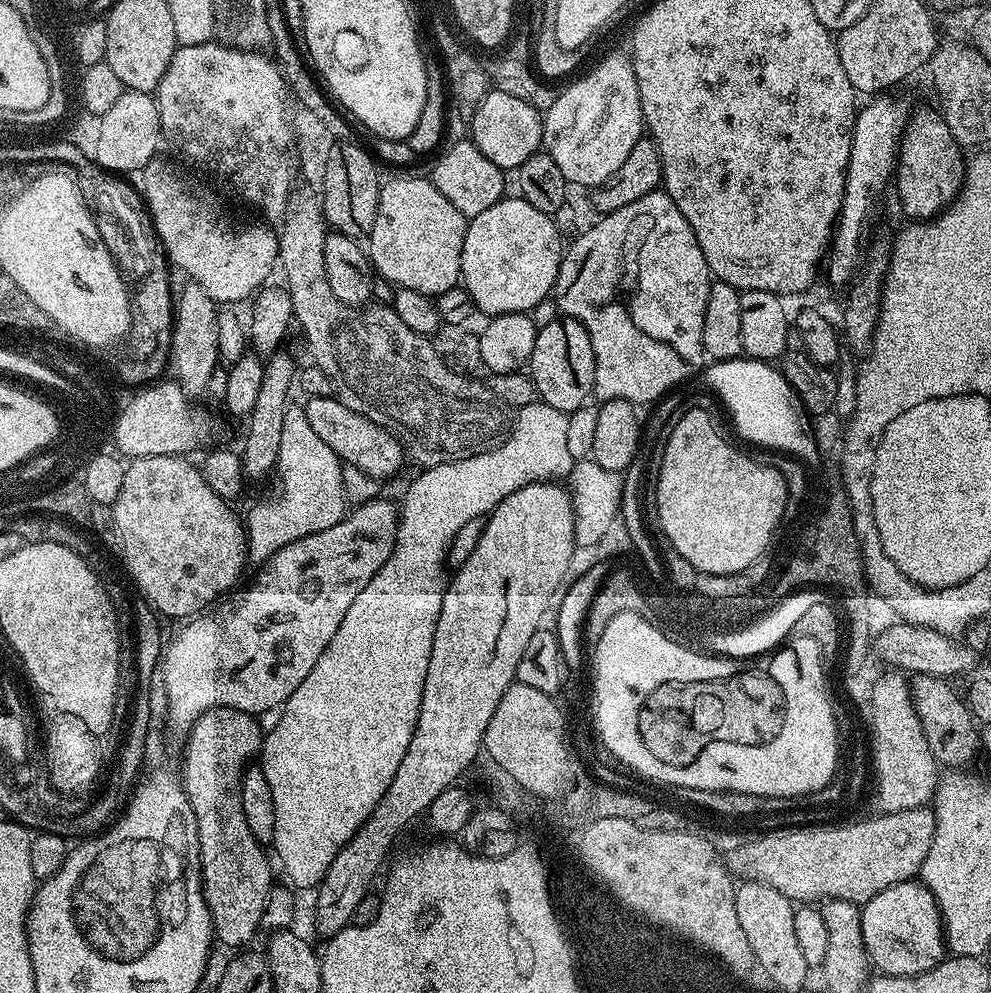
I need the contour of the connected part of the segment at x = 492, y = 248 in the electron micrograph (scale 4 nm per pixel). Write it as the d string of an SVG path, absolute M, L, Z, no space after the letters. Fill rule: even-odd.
M519 198L499 200L490 210L471 217L467 221L462 242L462 262L460 278L462 286L470 294L472 307L477 313L485 312L485 317L514 314L515 312L531 313L543 300L552 296L552 287L556 285L560 263L566 251L562 233L556 227L556 221L542 210L534 210L530 202Z

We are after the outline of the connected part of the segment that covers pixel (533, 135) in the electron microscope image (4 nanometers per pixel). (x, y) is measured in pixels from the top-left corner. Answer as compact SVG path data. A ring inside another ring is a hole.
M490 90L471 118L470 139L478 146L478 150L482 150L482 154L486 154L486 158L490 158L490 162L494 162L494 166L505 170L518 169L522 162L526 162L526 158L541 151L544 139L541 113L530 106L530 102L514 98L514 94Z

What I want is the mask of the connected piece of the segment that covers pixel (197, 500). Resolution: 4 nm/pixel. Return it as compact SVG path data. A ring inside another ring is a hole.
M183 455L138 456L125 467L122 490L119 491L117 500L111 504L111 527L114 529L114 536L122 548L125 562L131 565L131 571L135 573L136 579L140 580L142 594L153 609L157 608L164 616L192 618L197 614L203 613L209 606L215 605L221 597L231 593L237 587L236 579L243 574L244 564L246 565L246 561L248 560L248 538L241 517L239 520L232 513L232 507L233 505L229 501L223 500L221 496L214 494L214 490L210 490L210 486L206 486L206 478L203 471L197 465L195 468L188 461L188 458L185 458Z

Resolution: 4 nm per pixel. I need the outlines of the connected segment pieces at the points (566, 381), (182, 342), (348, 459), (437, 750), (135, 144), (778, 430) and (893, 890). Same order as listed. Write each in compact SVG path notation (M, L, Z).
M560 316L549 324L539 325L534 338L533 354L528 359L530 383L541 401L554 410L575 414L596 387L594 378L594 346L590 346L590 334L582 322L569 316Z
M187 281L174 304L172 350L170 358L176 370L176 382L189 400L196 400L207 393L212 372L218 368L220 359L217 346L217 322L219 309L200 284Z
M335 395L307 397L303 410L318 438L322 438L345 465L353 464L358 471L376 480L384 480L399 470L400 463L405 463L404 445L392 433L370 422L356 408L347 408Z
M541 482L539 484L527 484L518 490L514 490L514 494L510 494L506 497L505 500L492 511L487 519L484 520L482 538L478 538L478 546L474 546L474 554L470 554L470 558L466 558L466 562L462 562L458 565L455 569L456 577L454 577L453 580L451 577L451 579L447 581L444 589L444 597L442 598L442 610L438 614L438 626L434 630L434 642L430 650L430 666L426 670L424 689L420 695L420 717L416 723L414 734L410 738L410 746L406 750L406 758L402 758L402 762L398 762L398 770L394 774L394 778L390 782L386 794L378 802L376 809L373 810L372 817L353 834L351 840L345 844L341 852L330 862L324 880L321 881L316 888L316 930L321 937L323 935L324 938L334 937L352 924L358 902L362 901L362 898L365 898L366 895L373 891L374 886L372 886L372 883L375 882L376 875L379 874L380 867L383 866L384 859L387 858L388 851L392 848L392 843L399 838L400 831L402 831L415 816L423 817L434 800L438 798L443 791L455 785L457 781L460 780L458 779L459 776L462 775L472 763L473 765L477 763L478 757L481 755L484 747L486 726L490 722L490 718L494 718L494 710L498 710L498 702L502 702L502 694L506 694L506 690L515 681L518 662L522 662L522 653L526 651L526 646L530 643L530 637L534 635L534 630L538 630L542 627L543 620L540 619L543 618L544 611L550 606L551 608L553 607L554 601L557 599L558 593L565 583L564 575L567 574L568 567L572 564L572 551L577 551L578 548L576 543L576 516L572 512L570 493L567 487L560 485L559 488L556 484L559 483Z
M126 90L118 98L118 102L114 102L114 106L106 110L106 114L84 114L81 117L73 126L70 139L96 168L100 167L100 170L107 170L112 174L139 173L154 159L157 155L156 147L162 144L158 106L149 93Z
M739 356L709 363L703 376L711 390L726 406L743 441L754 438L768 447L780 446L780 453L786 452L805 458L809 468L819 465L822 453L818 450L809 424L804 422L804 407L795 394L790 394L786 386L787 379L777 367L767 361Z
M919 879L900 881L866 901L860 908L860 925L864 949L868 952L871 967L877 973L886 976L917 976L938 966L946 958L944 921L940 918L936 899Z

